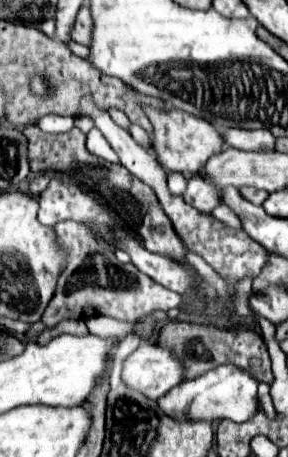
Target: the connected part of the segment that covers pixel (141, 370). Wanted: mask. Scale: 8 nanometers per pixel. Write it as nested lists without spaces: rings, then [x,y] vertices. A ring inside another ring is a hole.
[[[143,341],[123,363],[123,381],[155,401],[183,379],[183,361],[153,341]]]

